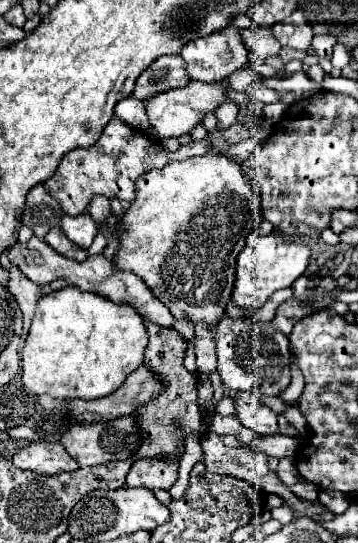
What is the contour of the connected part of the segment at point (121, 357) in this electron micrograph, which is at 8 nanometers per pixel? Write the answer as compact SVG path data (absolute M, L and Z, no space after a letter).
M66 286L62 290L44 294L38 300L38 308L22 350L22 382L34 394L48 394L60 400L102 398L118 390L124 384L126 376L142 364L146 346L148 332L136 308L128 304L116 304L108 298L102 298L100 294L82 292L76 286Z

